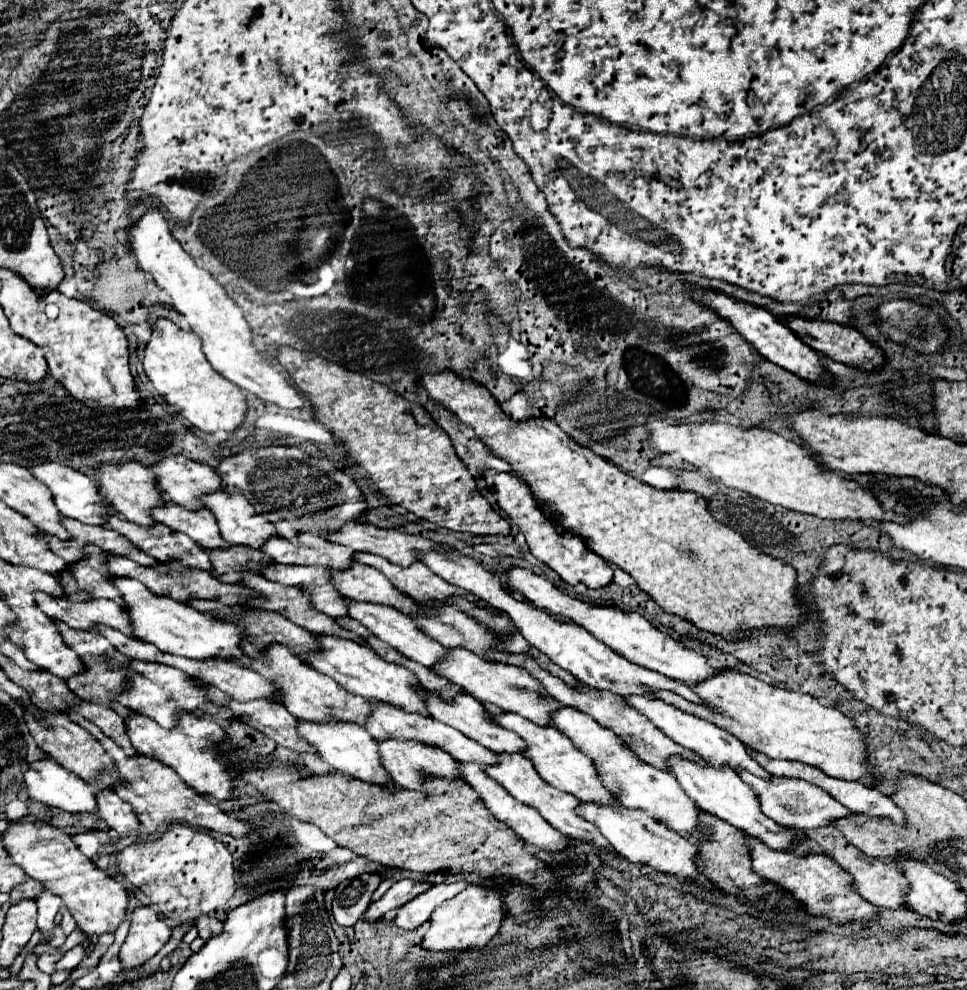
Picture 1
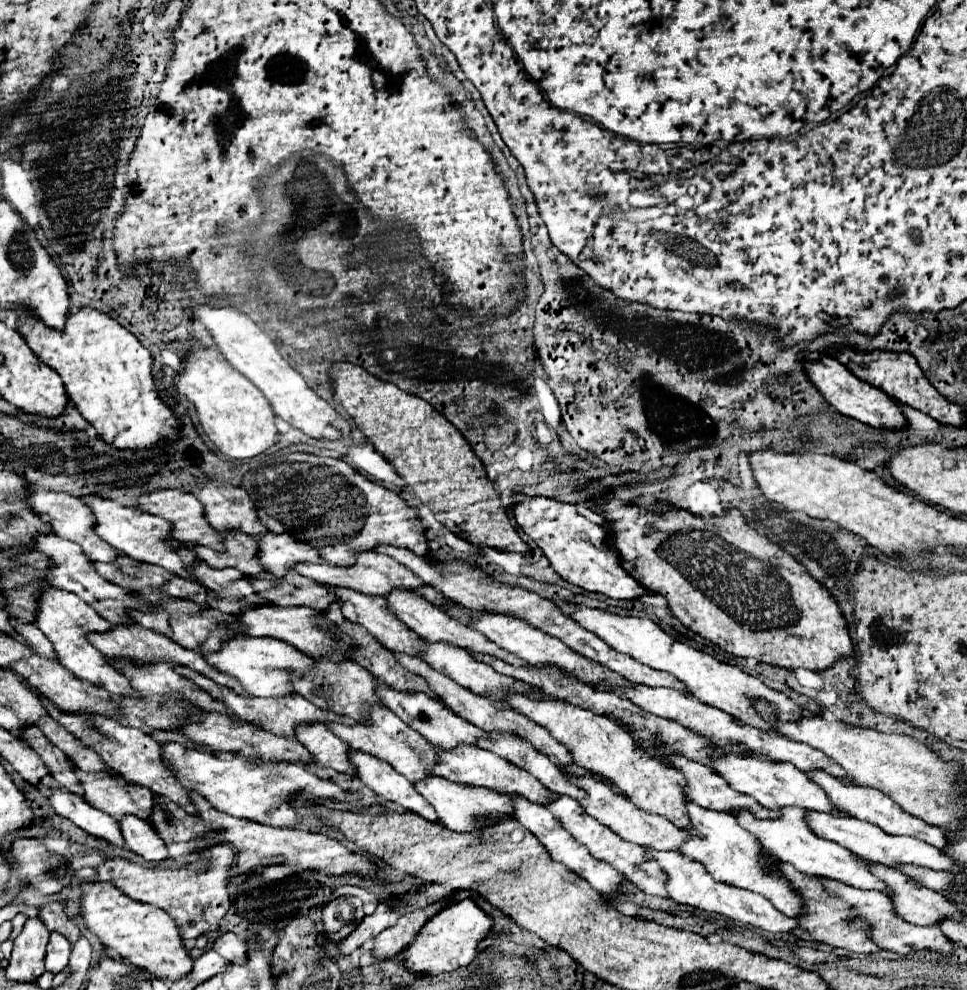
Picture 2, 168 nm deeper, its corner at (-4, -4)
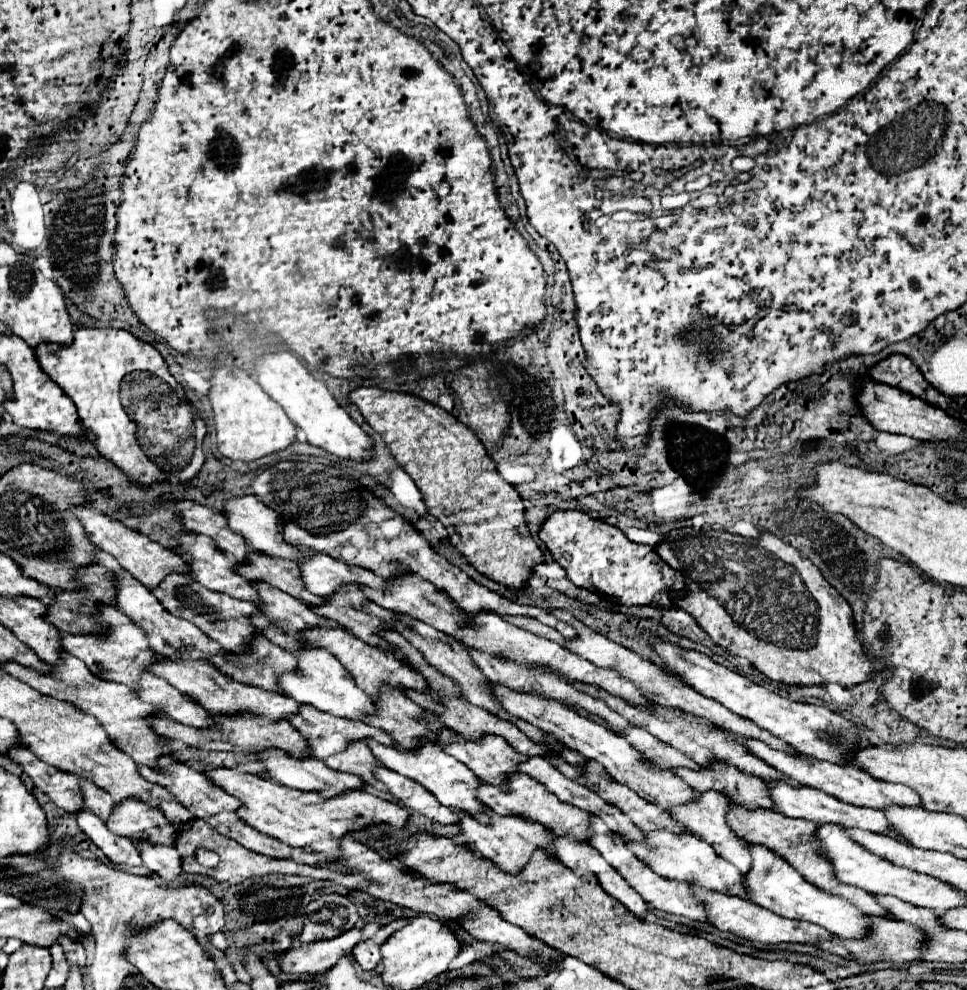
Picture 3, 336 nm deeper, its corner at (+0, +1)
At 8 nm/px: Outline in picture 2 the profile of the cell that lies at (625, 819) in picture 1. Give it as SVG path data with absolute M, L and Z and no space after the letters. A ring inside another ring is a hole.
M646 851L646 853L654 861L658 861L662 871L666 871L666 875L668 875L666 889L670 891L670 897L680 905L690 905L694 909L718 913L732 921L740 921L744 925L750 925L750 927L756 927L762 931L770 931L770 933L792 933L798 927L796 919L790 919L790 917L782 915L780 911L776 911L768 899L762 899L760 895L754 895L752 891L740 891L738 887L724 887L724 883L714 883L714 879L710 879L710 875L706 875L704 867L698 861L692 861L684 855L674 855L674 851L672 853Z

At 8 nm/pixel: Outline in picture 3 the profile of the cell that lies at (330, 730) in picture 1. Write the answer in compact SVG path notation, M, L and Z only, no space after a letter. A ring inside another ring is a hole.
M376 766L374 768L374 778L380 780L388 788L388 792L398 802L402 802L408 810L414 810L418 814L424 814L426 818L430 818L432 822L438 822L438 824L454 824L454 822L458 822L458 816L450 808L442 806L418 782L412 782L406 776L394 774L386 766Z

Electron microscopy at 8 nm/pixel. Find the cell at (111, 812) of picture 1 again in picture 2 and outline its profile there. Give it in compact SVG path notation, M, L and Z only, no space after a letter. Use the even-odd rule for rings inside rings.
M126 815L126 819L120 821L120 827L126 839L126 847L136 855L144 857L146 861L164 861L170 857L168 849L164 847L164 841L148 821L142 821L134 815Z

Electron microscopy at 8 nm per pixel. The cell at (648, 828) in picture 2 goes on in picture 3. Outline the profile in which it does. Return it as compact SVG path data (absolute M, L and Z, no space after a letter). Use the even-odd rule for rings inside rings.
M656 830L654 834L644 834L642 842L626 842L628 850L634 852L642 862L646 862L656 874L680 880L680 882L698 882L700 886L724 894L736 894L746 898L742 888L742 874L724 858L720 858L702 838L692 834L674 834L670 830Z

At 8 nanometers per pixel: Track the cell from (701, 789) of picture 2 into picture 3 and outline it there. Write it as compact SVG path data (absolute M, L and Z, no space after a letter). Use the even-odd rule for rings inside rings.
M728 798L726 820L728 820L728 826L730 826L740 838L746 838L748 842L756 842L756 844L762 844L762 846L774 850L774 852L780 854L788 864L792 864L810 884L818 886L820 890L826 890L828 894L838 894L838 896L846 898L848 902L854 902L854 906L858 906L864 914L888 916L888 912L886 912L882 906L878 906L870 894L866 894L864 890L860 890L860 888L856 888L856 886L840 884L840 882L834 878L828 860L818 854L818 844L812 840L814 822L802 820L802 818L786 818L786 816L774 812L774 810L746 810L744 806L738 806L738 802L730 802L730 798Z

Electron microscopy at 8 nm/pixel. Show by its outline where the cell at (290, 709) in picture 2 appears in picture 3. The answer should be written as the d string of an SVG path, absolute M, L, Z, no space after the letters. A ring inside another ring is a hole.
M300 706L300 712L294 714L294 718L288 720L300 734L302 738L306 738L306 748L310 750L310 754L314 758L328 758L330 754L336 754L336 752L342 752L346 748L346 742L352 742L352 740L362 740L366 736L378 740L380 744L388 744L388 746L394 746L394 742L390 740L390 736L384 732L384 730L378 730L378 728L372 728L364 722L354 722L354 720L346 720L346 718L338 718L338 716L332 716L332 714L326 714L322 710L316 710L314 706Z

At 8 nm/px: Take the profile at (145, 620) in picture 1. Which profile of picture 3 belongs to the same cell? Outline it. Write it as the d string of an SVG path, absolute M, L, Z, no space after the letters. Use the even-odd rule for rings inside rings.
M304 646L296 650L294 656L298 660L298 666L278 676L278 686L286 696L294 698L298 704L310 704L318 710L324 710L342 718L360 720L366 714L374 714L374 704L370 702L370 696L354 684L346 668L328 650Z

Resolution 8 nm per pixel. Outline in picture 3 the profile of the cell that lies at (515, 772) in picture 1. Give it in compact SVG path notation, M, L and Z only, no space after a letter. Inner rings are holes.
M590 814L590 826L588 826L588 830L592 832L592 836L588 838L590 846L594 846L594 848L604 856L604 860L606 860L610 866L614 866L614 868L622 874L622 878L626 878L626 882L628 882L650 906L654 906L654 908L658 908L658 910L664 910L664 912L670 912L670 914L682 914L682 916L686 916L686 918L690 918L690 920L706 922L706 912L704 912L702 904L700 904L696 898L690 896L688 886L686 886L684 882L670 882L670 878L662 878L662 876L654 874L654 872L650 870L650 866L646 866L642 860L638 860L638 858L624 846L622 838L620 838L618 834L614 834L600 818L594 818L592 814Z

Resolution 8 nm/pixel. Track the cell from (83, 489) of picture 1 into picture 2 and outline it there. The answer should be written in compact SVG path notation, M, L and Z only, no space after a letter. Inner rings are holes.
M90 497L90 499L84 499L86 505L94 511L96 515L96 531L98 535L102 535L102 539L106 539L112 547L124 551L128 557L136 559L136 561L144 561L144 563L152 563L152 565L160 565L164 567L166 571L178 575L178 577L184 577L184 579L190 579L190 581L196 581L190 573L188 573L188 567L186 563L180 559L180 555L176 553L176 549L170 545L172 537L170 537L170 531L174 529L172 523L168 523L166 519L162 517L156 517L156 515L150 515L150 513L144 513L140 509L134 509L134 507L122 507L118 505L116 501L110 501L110 499L98 499L98 497Z

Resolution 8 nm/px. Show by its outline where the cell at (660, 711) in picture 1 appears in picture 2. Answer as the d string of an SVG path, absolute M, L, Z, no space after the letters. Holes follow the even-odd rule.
M720 747L716 749L724 751L726 757L712 759L714 769L730 783L730 787L754 797L762 807L772 809L772 811L778 811L782 807L802 807L808 811L822 811L830 815L842 815L842 817L848 815L846 811L834 807L828 795L816 783L812 783L806 775L802 775L802 771L790 767L790 763L770 763L770 759L750 759L750 757L734 755L732 751L726 751Z

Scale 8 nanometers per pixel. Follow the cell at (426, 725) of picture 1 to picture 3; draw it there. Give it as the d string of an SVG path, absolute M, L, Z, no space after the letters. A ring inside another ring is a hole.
M522 772L506 774L506 780L504 780L502 786L494 786L494 784L488 784L488 782L480 780L478 790L476 790L476 798L480 798L482 804L490 806L494 812L498 812L502 816L522 814L522 816L528 816L534 822L550 826L558 834L570 834L578 840L588 840L590 838L586 812L578 810L576 806L570 806L568 802L558 802L558 798L554 798L554 794L544 790L544 786L540 782L534 782L534 778L530 778L528 774L522 774Z

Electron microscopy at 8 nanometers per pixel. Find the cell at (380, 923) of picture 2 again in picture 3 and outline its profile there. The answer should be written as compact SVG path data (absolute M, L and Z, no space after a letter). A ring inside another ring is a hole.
M354 926L338 938L324 942L310 942L292 946L286 956L280 960L280 968L288 974L316 974L332 968L342 954L350 954L352 948L364 938L362 930Z

